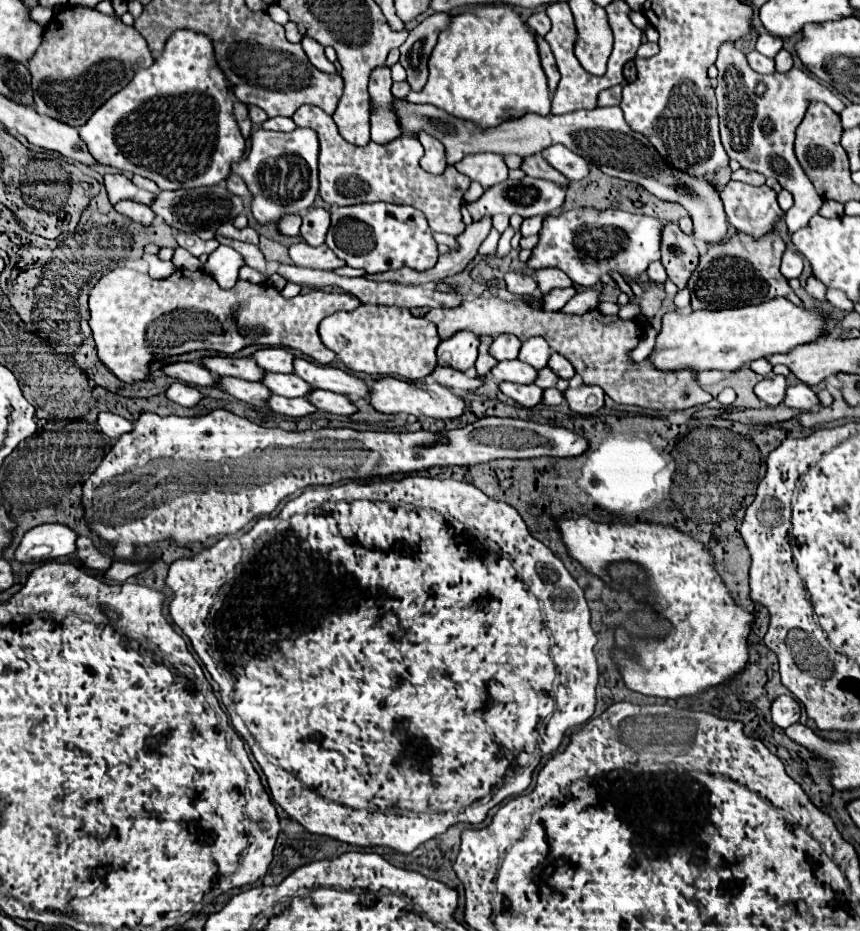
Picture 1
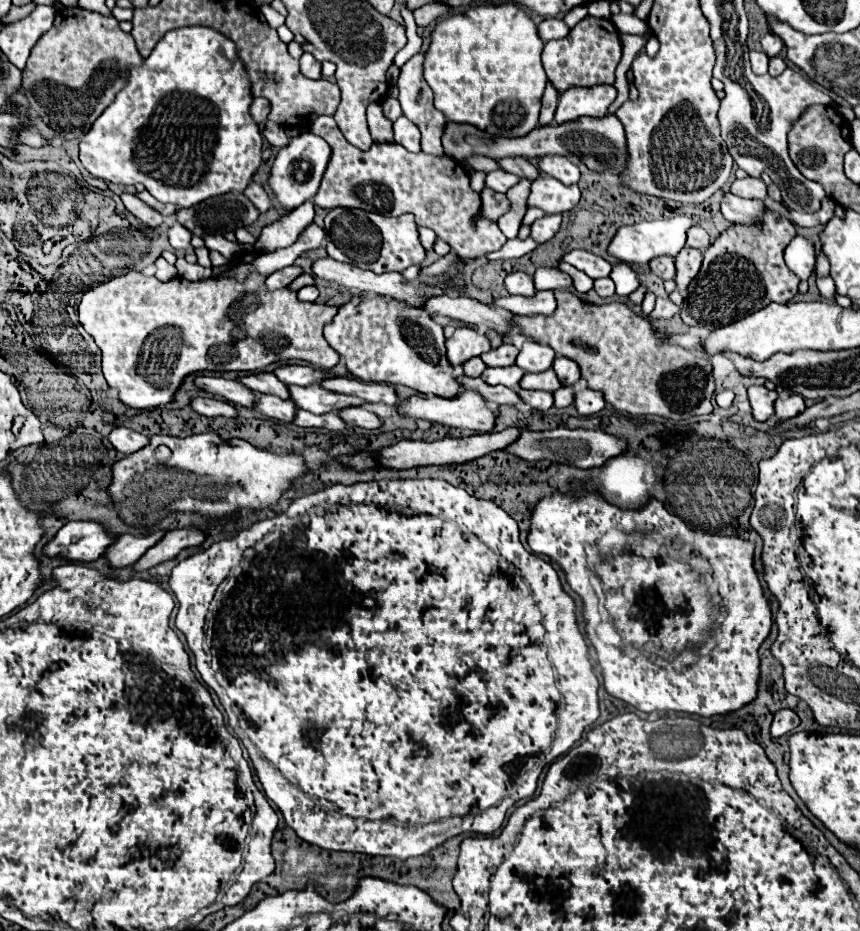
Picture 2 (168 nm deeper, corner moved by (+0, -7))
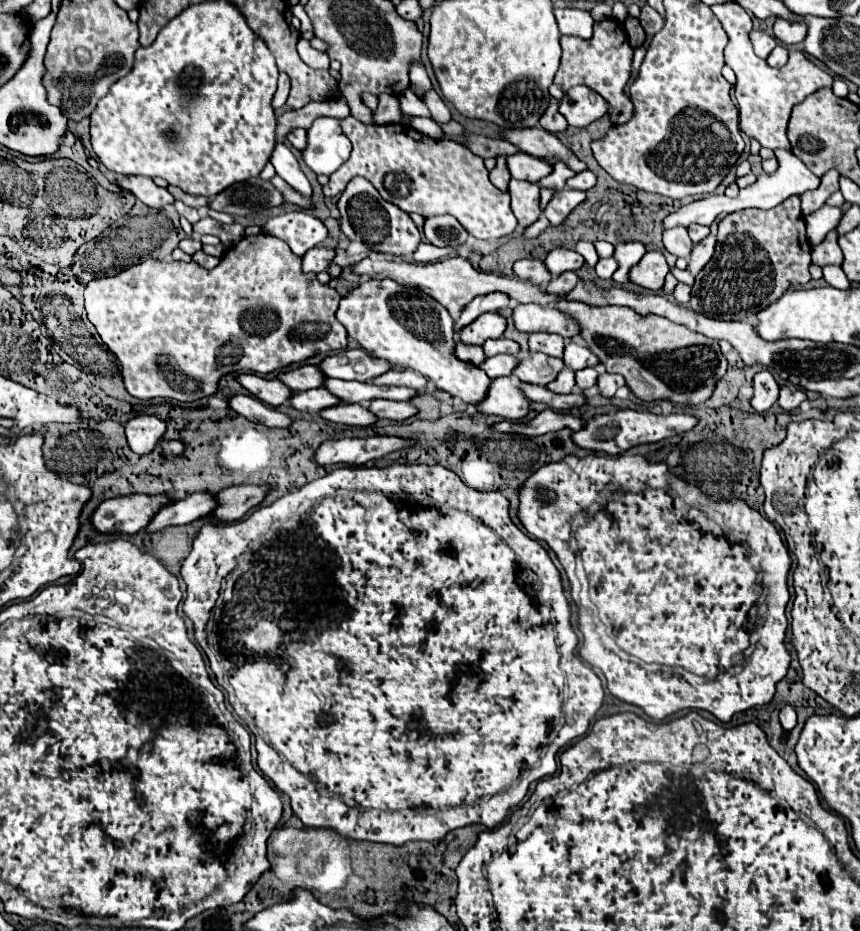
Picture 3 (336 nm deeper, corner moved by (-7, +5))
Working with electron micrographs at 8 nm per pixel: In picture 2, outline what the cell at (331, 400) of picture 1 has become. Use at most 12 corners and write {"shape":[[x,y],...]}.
{"shape":[[366,408],[338,414],[348,426],[376,430],[382,420]]}

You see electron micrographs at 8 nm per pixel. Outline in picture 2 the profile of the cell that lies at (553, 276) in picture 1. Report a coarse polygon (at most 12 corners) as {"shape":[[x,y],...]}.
{"shape":[[538,268],[536,290],[572,288],[572,278],[560,268]]}

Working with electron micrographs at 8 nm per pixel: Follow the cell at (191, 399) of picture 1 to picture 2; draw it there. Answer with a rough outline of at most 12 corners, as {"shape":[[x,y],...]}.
{"shape":[[198,396],[192,410],[200,416],[236,418],[238,410],[218,398]]}

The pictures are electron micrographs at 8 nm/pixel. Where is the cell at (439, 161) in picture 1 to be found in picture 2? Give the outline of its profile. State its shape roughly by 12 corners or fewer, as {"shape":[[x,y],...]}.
{"shape":[[416,54],[396,80],[404,116],[422,132],[422,150],[444,156],[446,116],[432,104]]}

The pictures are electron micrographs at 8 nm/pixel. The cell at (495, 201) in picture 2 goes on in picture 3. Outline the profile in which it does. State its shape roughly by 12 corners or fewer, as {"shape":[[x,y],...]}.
{"shape":[[505,156],[497,158],[497,166],[489,178],[499,190],[507,192],[511,176]]}

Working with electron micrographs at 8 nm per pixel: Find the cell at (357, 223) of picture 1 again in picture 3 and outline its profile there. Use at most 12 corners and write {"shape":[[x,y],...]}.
{"shape":[[353,178],[337,202],[341,232],[371,252],[413,254],[411,216]]}

